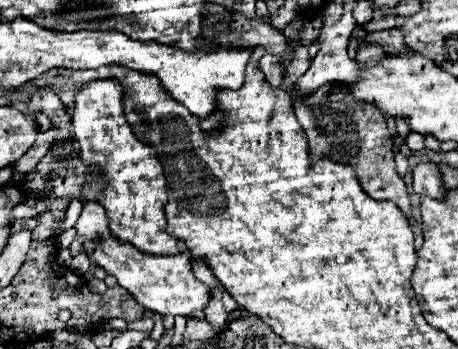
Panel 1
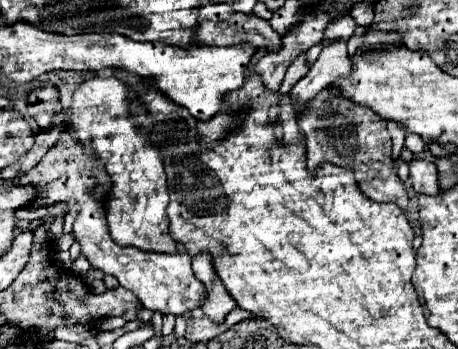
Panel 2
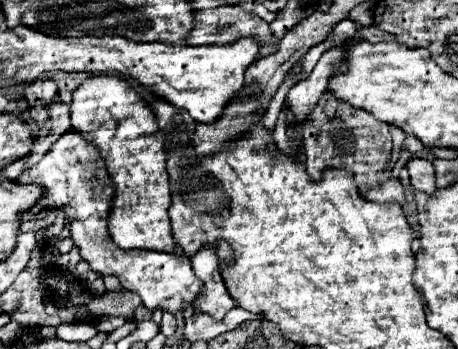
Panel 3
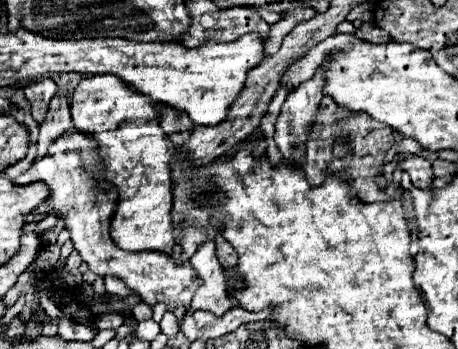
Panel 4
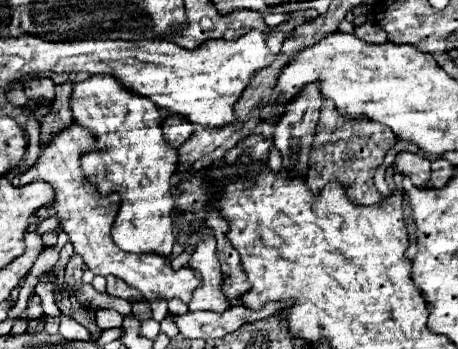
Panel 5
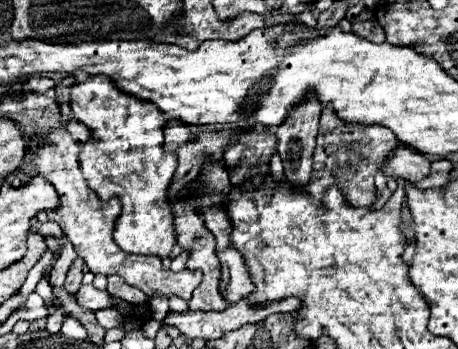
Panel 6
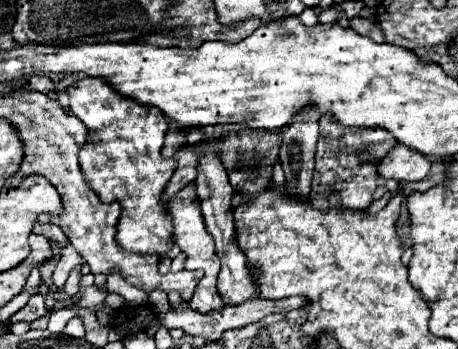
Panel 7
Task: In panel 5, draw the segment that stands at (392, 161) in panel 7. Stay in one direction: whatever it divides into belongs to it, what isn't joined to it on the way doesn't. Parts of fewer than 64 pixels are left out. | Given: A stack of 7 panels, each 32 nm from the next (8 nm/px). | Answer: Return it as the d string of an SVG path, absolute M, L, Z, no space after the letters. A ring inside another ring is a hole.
M400 152L394 160L394 166L398 172L408 174L414 186L422 186L430 178L430 160L420 156L420 154L410 154L410 152Z

